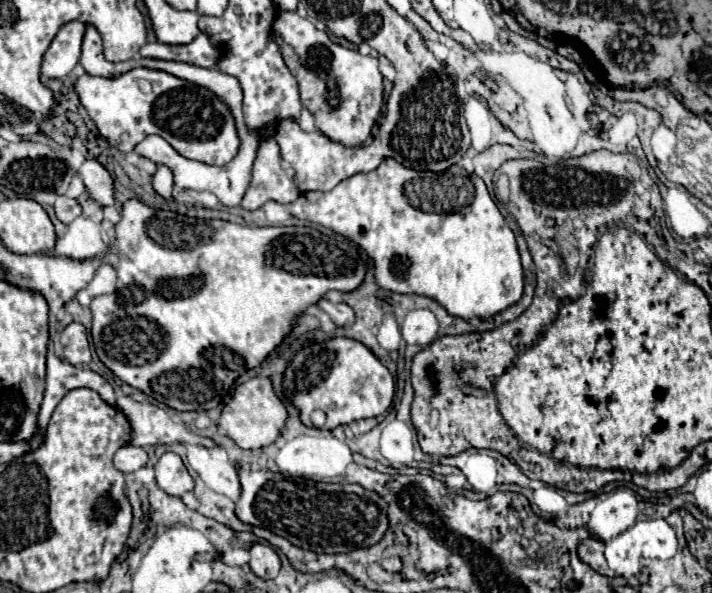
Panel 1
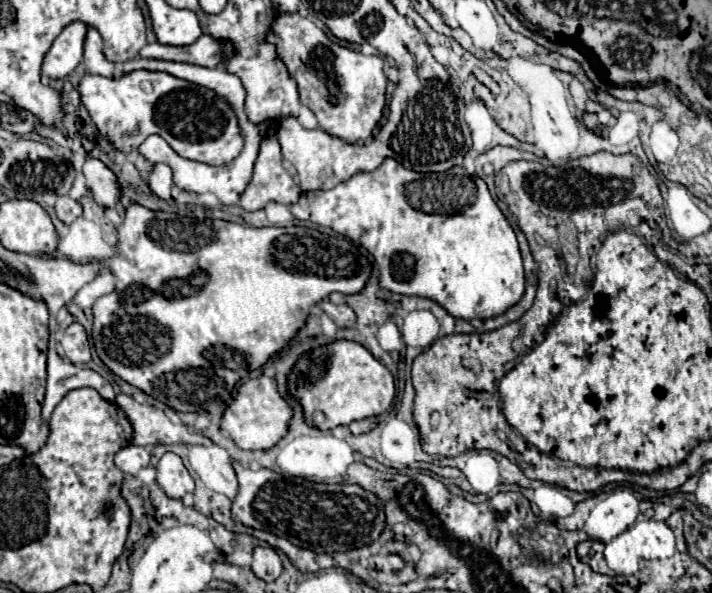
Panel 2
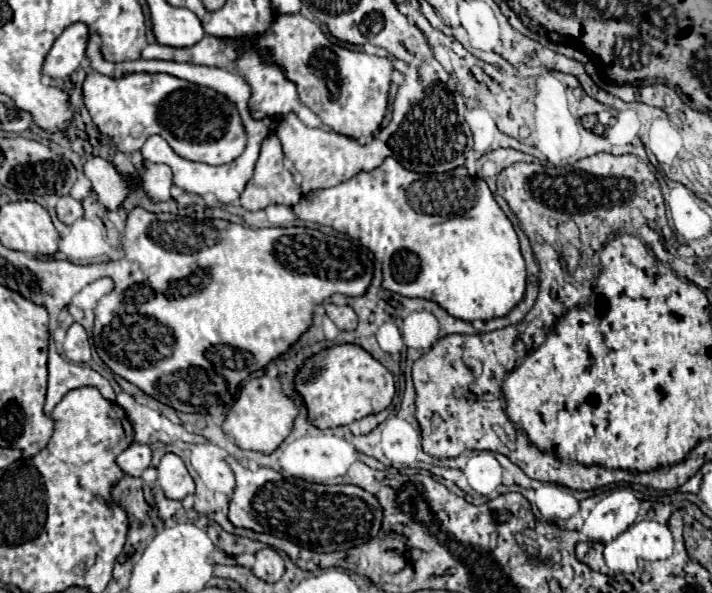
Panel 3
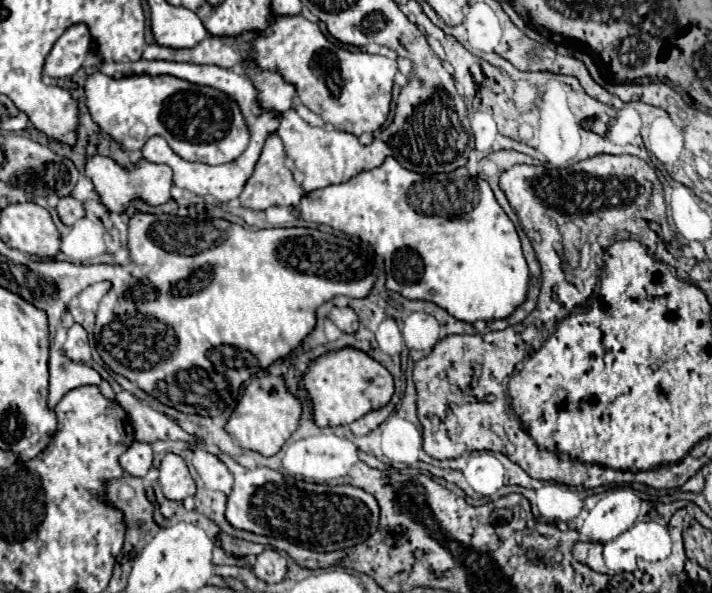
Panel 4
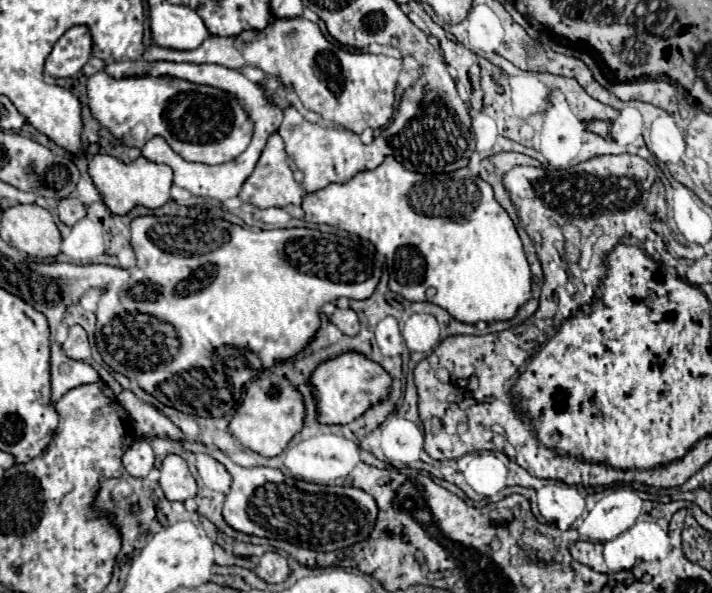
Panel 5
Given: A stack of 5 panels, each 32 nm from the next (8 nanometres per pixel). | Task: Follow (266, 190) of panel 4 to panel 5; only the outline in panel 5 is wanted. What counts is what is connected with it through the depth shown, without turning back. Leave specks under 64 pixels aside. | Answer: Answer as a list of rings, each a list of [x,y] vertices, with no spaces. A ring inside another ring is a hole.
[[[272,134],[266,142],[266,148],[264,148],[254,172],[242,184],[242,190],[240,190],[238,198],[242,202],[250,202],[250,204],[256,204],[260,208],[270,208],[270,206],[282,208],[286,204],[302,204],[304,196],[306,196],[304,188],[292,178],[292,170],[288,166],[288,154],[286,154],[286,148],[284,148],[284,140],[280,138],[280,134]]]

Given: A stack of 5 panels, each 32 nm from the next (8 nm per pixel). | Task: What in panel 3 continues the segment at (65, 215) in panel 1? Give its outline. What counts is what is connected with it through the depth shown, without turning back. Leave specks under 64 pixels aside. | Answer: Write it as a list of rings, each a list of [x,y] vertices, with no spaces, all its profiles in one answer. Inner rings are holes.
[[[62,196],[56,204],[56,214],[64,224],[74,224],[78,218],[84,216],[84,208],[78,200],[74,200],[72,196]]]

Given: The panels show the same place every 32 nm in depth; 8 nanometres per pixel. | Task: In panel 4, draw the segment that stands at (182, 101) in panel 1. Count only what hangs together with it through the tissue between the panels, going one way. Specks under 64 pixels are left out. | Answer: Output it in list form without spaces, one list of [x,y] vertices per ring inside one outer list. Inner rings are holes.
[[[94,72],[86,80],[86,106],[92,120],[124,150],[140,150],[148,138],[162,136],[184,160],[226,164],[236,160],[250,140],[248,124],[236,100],[216,88],[196,86],[174,76],[142,74],[116,80]]]

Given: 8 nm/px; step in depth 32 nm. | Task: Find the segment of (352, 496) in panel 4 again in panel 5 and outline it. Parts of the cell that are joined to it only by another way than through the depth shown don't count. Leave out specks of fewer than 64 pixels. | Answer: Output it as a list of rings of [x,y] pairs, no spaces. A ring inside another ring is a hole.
[[[214,458],[226,466],[232,476],[230,492],[226,494],[222,516],[234,530],[286,540],[294,546],[330,552],[352,546],[368,538],[376,522],[376,502],[370,494],[346,486],[320,486],[304,480],[288,478],[274,468],[242,468],[230,458]]]

